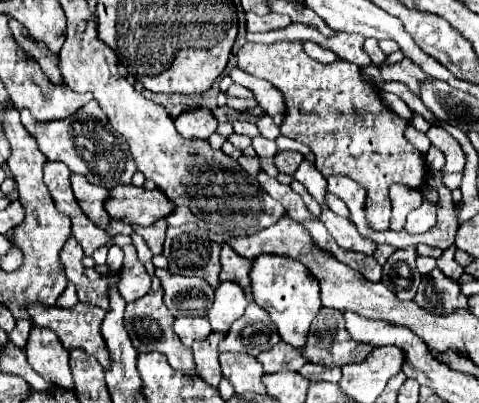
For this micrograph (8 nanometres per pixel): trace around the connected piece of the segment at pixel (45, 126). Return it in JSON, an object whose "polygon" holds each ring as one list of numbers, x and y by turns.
{"polygon":[[90,100,84,104,78,112,74,112,72,120,52,120,52,122,36,122,30,118,26,110,22,114,22,124,26,130,36,138,42,154,48,156,48,160,62,160,74,174,82,174,88,178,90,184,94,186,104,186,106,190,120,186,120,184,130,184,132,174,136,172,134,160,130,158,130,150,126,146,126,140,106,122,106,116,98,102]]}

